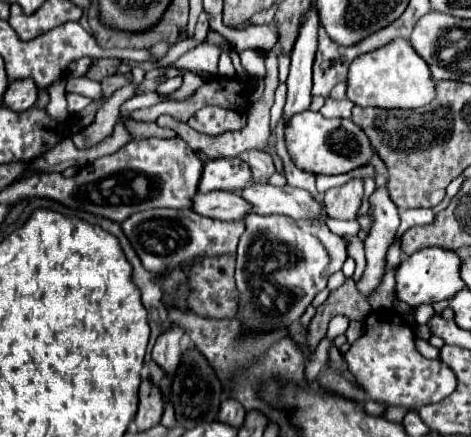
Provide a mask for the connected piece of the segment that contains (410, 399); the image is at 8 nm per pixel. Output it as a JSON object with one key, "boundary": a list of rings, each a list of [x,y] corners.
{"boundary":[[[373,310],[365,320],[365,332],[343,354],[349,372],[367,396],[379,404],[419,410],[421,406],[441,402],[455,390],[455,374],[441,360],[427,360],[415,350],[411,326],[395,310]]]}

